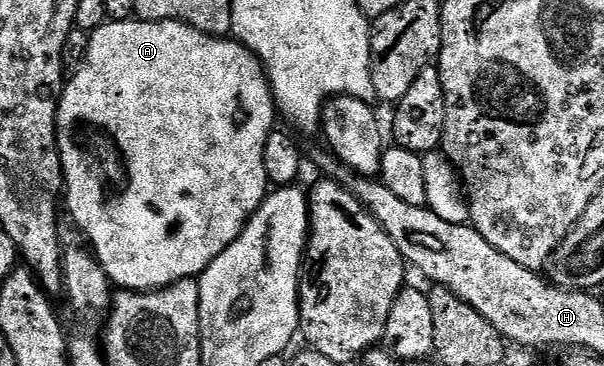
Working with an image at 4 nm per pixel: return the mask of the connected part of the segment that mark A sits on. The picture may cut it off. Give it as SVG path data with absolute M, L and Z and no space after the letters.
M129 19L126 21L109 20L99 25L88 38L88 50L80 68L67 78L64 91L60 94L60 102L56 104L56 147L60 157L68 157L68 161L84 161L80 153L76 153L76 145L72 145L72 125L76 121L96 121L96 125L104 125L108 133L116 133L116 141L124 145L124 153L128 153L128 165L132 165L132 185L128 185L128 193L118 199L110 199L107 203L100 198L100 193L92 189L84 189L80 185L80 169L72 169L72 181L76 185L66 186L68 201L72 204L72 217L88 232L92 240L91 248L94 256L100 262L109 282L124 291L151 291L165 289L176 281L186 281L199 278L206 266L224 250L230 242L239 237L244 230L248 218L255 213L256 208L263 203L270 189L270 182L264 166L264 148L268 136L277 128L276 98L272 95L272 86L268 82L268 75L260 58L235 39L212 37L208 33L198 31L181 21L142 21Z

